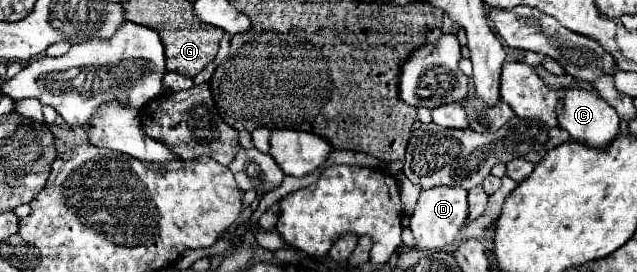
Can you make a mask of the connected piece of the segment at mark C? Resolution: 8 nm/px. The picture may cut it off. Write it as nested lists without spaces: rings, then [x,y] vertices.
[[[581,84],[565,86],[565,98],[561,100],[557,112],[559,126],[571,134],[571,138],[581,140],[595,148],[605,148],[619,134],[619,116],[599,94],[585,90]]]

